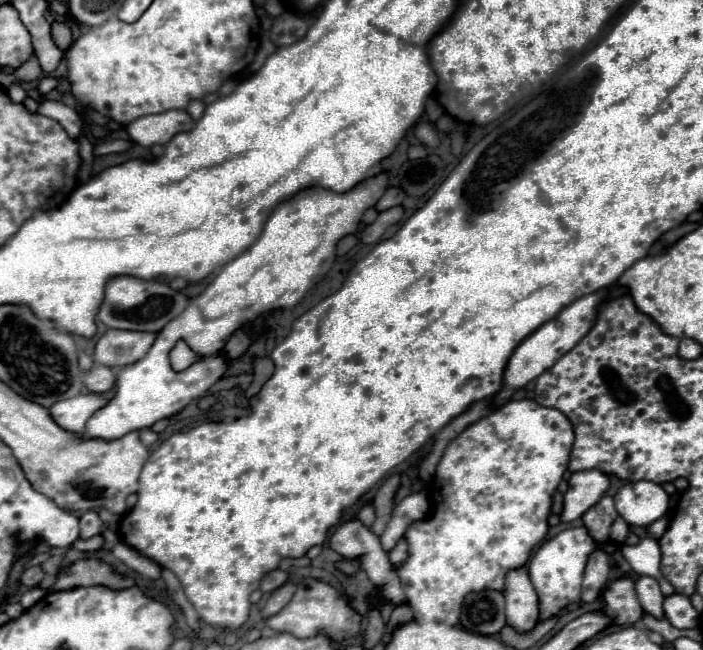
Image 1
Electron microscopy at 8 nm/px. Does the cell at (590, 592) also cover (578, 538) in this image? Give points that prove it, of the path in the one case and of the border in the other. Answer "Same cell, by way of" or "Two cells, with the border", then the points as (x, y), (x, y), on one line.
Two cells, with the border (582, 603), (581, 590), (584, 578), (584, 571), (587, 562), (591, 557), (591, 554), (594, 554), (597, 550), (604, 550), (608, 555), (610, 555)

